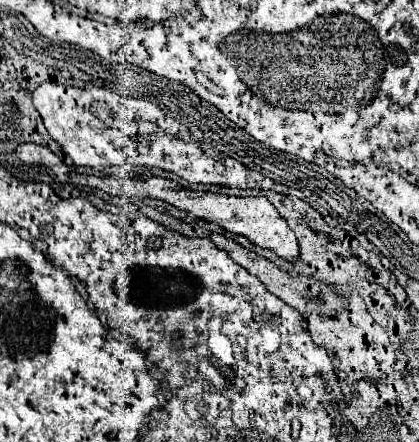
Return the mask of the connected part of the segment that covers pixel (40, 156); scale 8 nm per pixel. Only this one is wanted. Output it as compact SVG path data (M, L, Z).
M26 143L26 145L18 145L16 149L16 157L24 163L24 165L38 165L40 169L50 169L52 173L56 173L58 181L62 183L74 183L74 185L82 185L82 187L92 187L92 189L100 189L108 195L120 195L120 197L152 197L152 199L160 199L168 205L174 205L176 209L184 211L190 217L196 219L204 219L210 221L230 233L236 235L244 235L250 243L258 245L258 247L266 247L270 251L274 251L278 257L286 259L288 263L298 263L300 261L300 247L298 241L294 237L294 233L290 231L290 227L286 225L286 221L280 217L280 213L274 209L274 205L266 199L266 197L226 197L226 195L216 195L216 193L202 193L202 191L184 191L178 183L162 179L162 177L140 177L138 181L120 181L116 177L110 179L100 179L100 177L90 177L90 175L80 175L74 173L66 167L66 163L62 161L62 157L54 155L50 149L36 145L36 143Z

